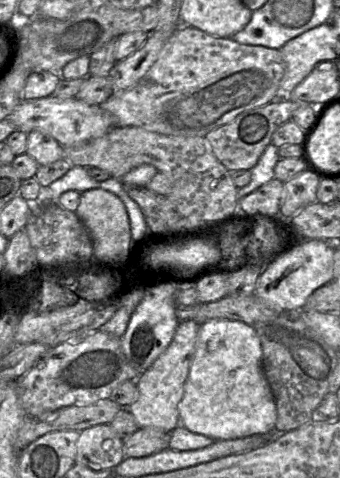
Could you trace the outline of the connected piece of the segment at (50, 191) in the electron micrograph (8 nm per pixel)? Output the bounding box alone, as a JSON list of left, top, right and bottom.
[38,166,105,204]

